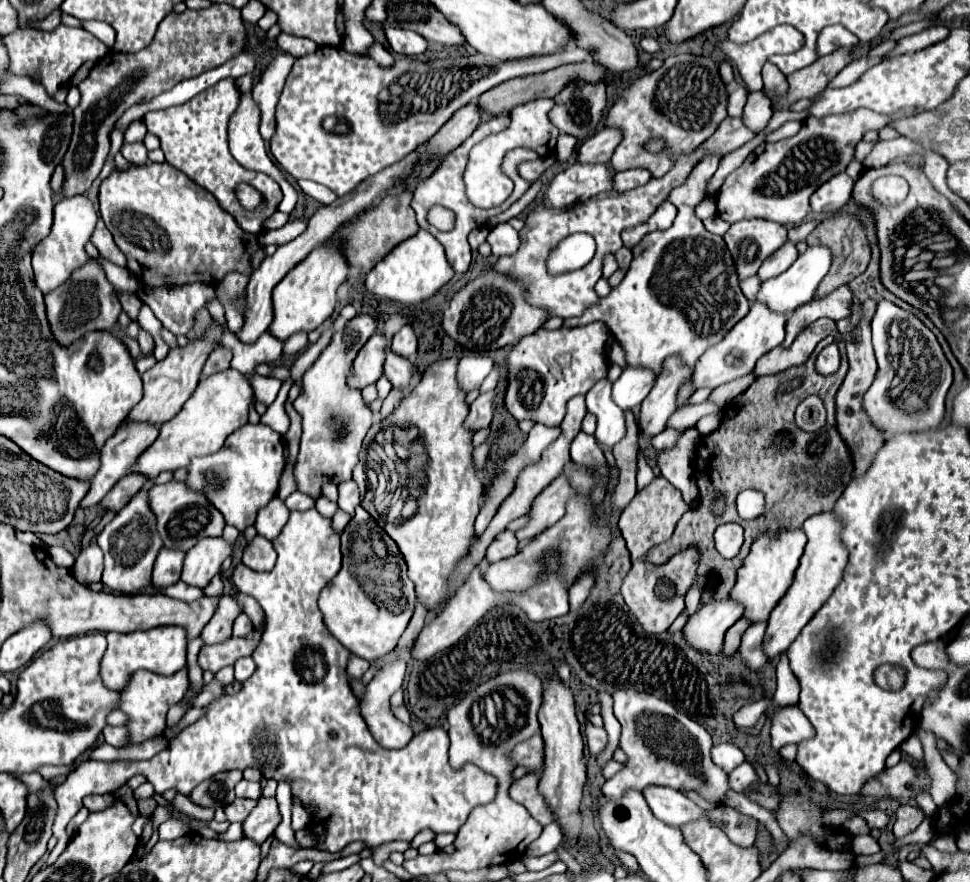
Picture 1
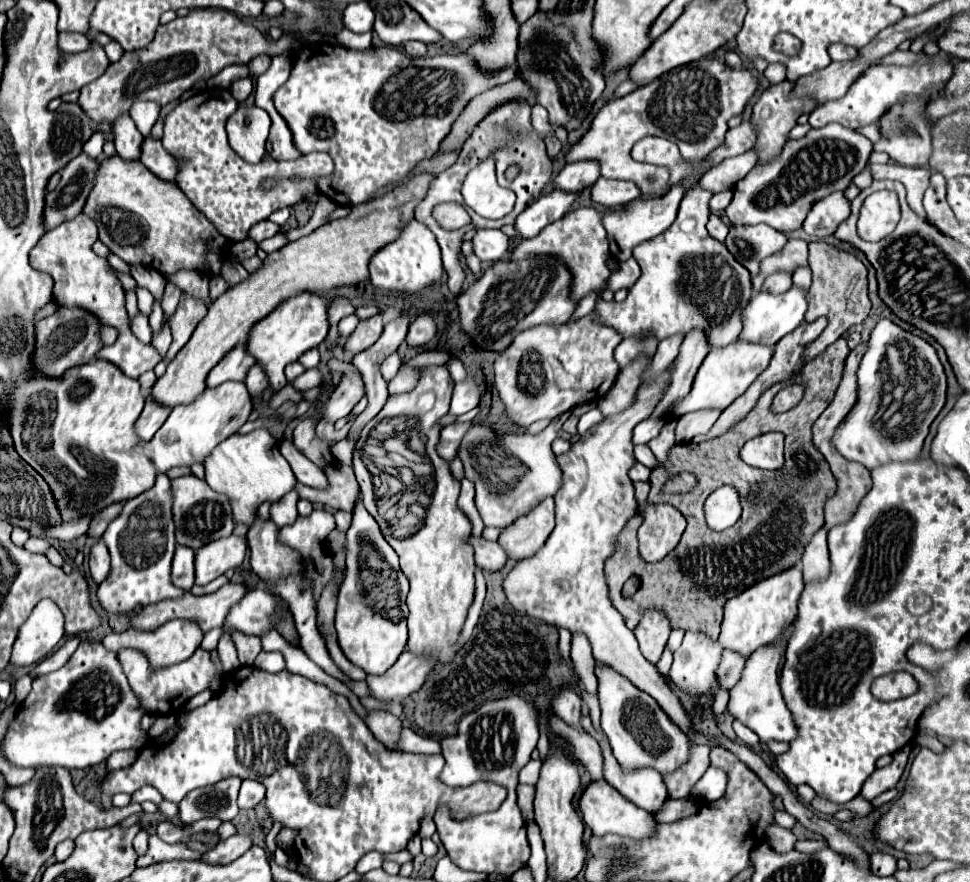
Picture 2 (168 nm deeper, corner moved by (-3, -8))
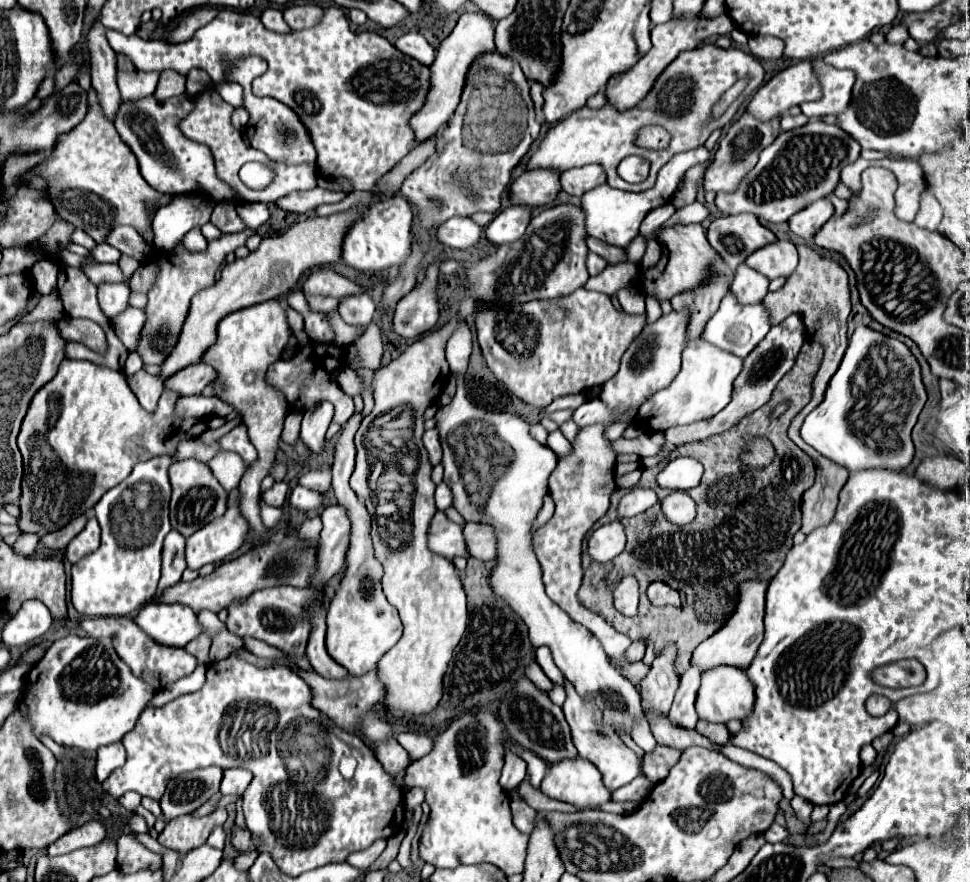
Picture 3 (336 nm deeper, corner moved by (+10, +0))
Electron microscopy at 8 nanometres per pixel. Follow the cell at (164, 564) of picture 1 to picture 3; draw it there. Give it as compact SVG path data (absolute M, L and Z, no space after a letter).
M171 530L165 538L165 544L163 544L163 568L161 568L161 580L157 584L155 598L159 598L165 588L177 584L181 580L181 574L185 568L187 568L187 564L185 564L185 538L177 530Z

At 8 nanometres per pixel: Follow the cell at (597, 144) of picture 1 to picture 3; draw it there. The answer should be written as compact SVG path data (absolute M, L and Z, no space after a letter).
M531 170L523 172L511 186L509 202L513 206L553 206L561 190L559 172L553 170Z

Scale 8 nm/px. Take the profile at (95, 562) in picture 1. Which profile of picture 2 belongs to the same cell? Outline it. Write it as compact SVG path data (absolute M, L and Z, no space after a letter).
M102 542L94 544L92 546L92 552L90 552L90 574L92 574L92 580L96 584L100 584L108 572L110 572L110 556L108 556L108 550Z

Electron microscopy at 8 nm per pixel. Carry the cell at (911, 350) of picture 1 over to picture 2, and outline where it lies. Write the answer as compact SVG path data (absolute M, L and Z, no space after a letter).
M882 318L870 334L870 346L858 368L858 404L854 406L854 412L850 412L850 416L846 416L846 420L838 426L832 444L844 458L856 460L870 470L878 464L914 460L920 456L924 438L930 432L930 424L946 404L946 388L944 366L940 364L936 350L924 338L902 330L888 318Z

